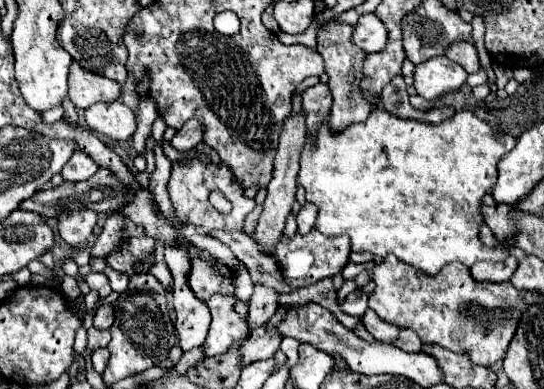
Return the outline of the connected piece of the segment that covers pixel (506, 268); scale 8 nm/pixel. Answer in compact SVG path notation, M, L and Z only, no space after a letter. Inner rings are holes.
M507 257L505 261L499 263L475 263L471 267L471 275L477 281L493 281L493 283L501 283L501 281L509 281L511 275L517 271L517 259L515 257Z

